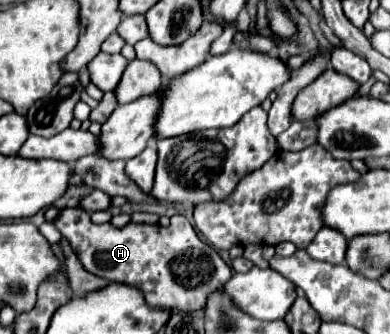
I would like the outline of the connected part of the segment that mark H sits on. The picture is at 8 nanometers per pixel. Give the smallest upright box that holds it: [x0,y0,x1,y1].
[54,208,232,312]

